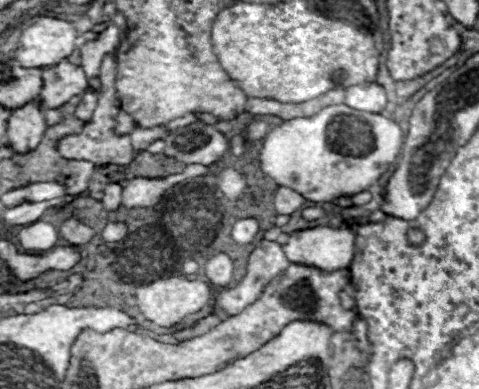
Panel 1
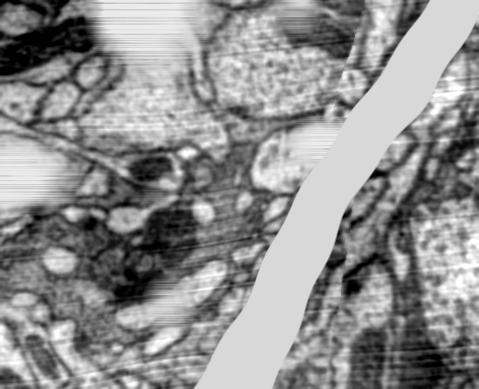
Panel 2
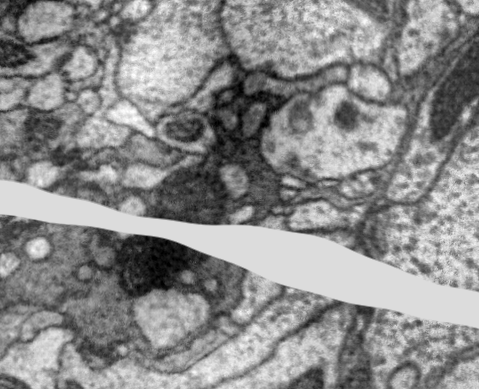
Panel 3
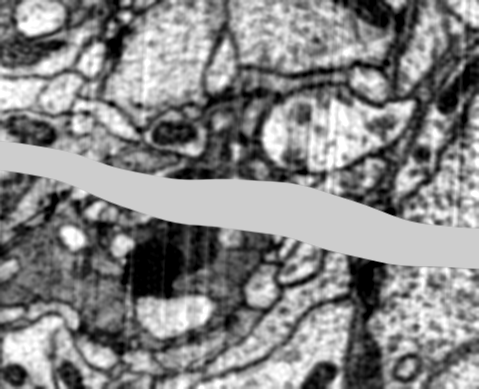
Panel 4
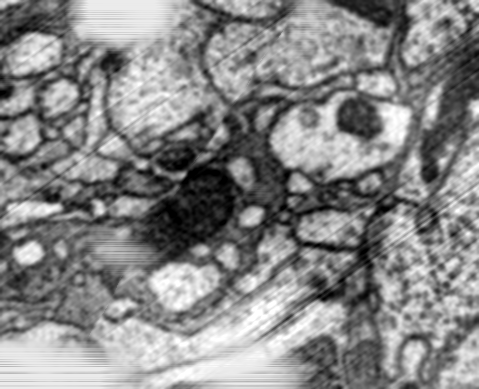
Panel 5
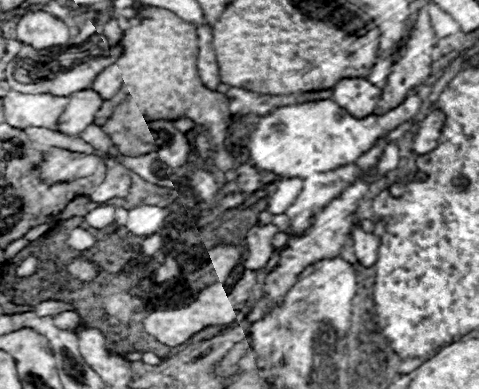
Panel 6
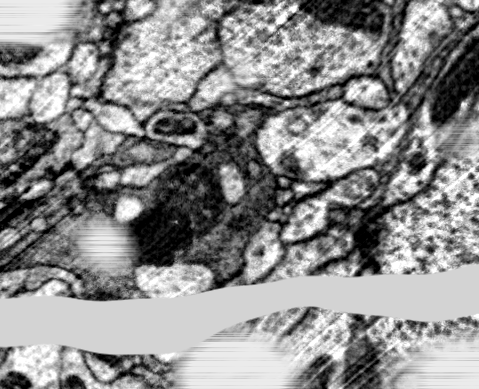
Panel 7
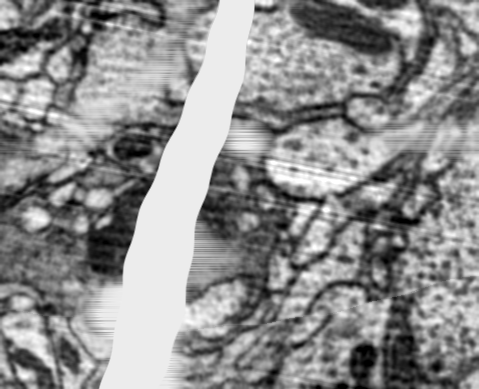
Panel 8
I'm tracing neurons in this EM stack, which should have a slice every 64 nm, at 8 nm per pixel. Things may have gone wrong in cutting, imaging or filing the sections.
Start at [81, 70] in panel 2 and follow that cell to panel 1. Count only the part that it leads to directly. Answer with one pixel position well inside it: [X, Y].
[67, 80]

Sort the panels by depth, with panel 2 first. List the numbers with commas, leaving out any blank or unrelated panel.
2, 6, 8, 4, 7, 3, 5, 1

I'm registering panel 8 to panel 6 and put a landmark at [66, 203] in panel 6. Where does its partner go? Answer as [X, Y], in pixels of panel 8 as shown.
[28, 185]

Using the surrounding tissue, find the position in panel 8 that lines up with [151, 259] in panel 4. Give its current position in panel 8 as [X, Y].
[112, 234]

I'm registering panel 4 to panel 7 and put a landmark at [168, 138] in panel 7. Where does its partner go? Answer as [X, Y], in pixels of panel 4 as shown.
[172, 145]

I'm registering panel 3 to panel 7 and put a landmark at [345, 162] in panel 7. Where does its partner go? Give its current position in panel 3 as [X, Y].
[348, 162]

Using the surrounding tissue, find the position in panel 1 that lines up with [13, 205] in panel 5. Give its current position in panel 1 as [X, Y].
[23, 189]

